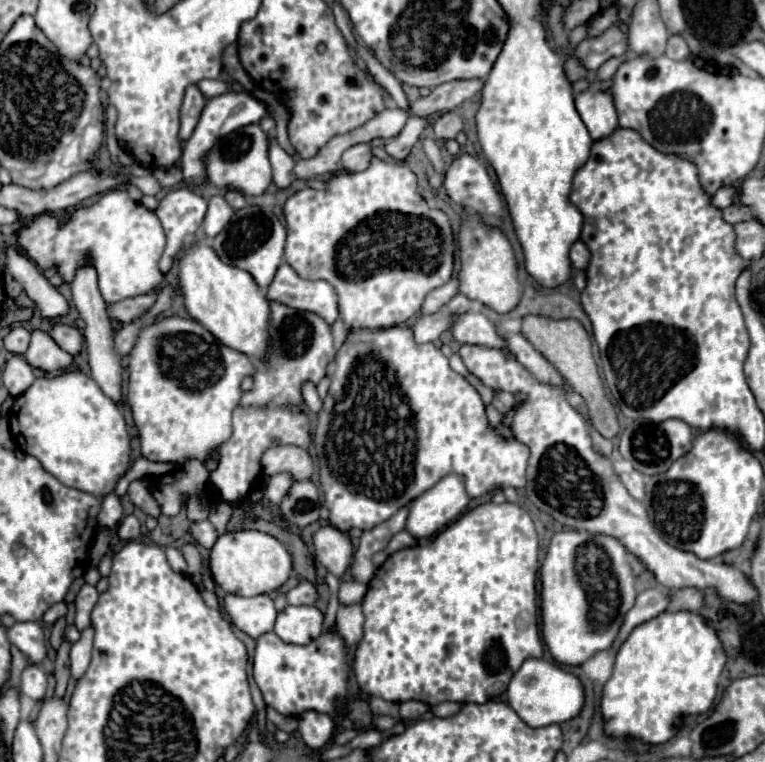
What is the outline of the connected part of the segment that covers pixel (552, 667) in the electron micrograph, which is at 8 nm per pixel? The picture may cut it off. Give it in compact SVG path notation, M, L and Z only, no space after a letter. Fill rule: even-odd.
M528 658L522 664L522 668L512 676L508 690L506 690L506 698L512 710L528 726L538 728L538 726L548 726L548 724L562 724L578 716L578 712L584 706L584 688L574 674L562 670L558 664Z

